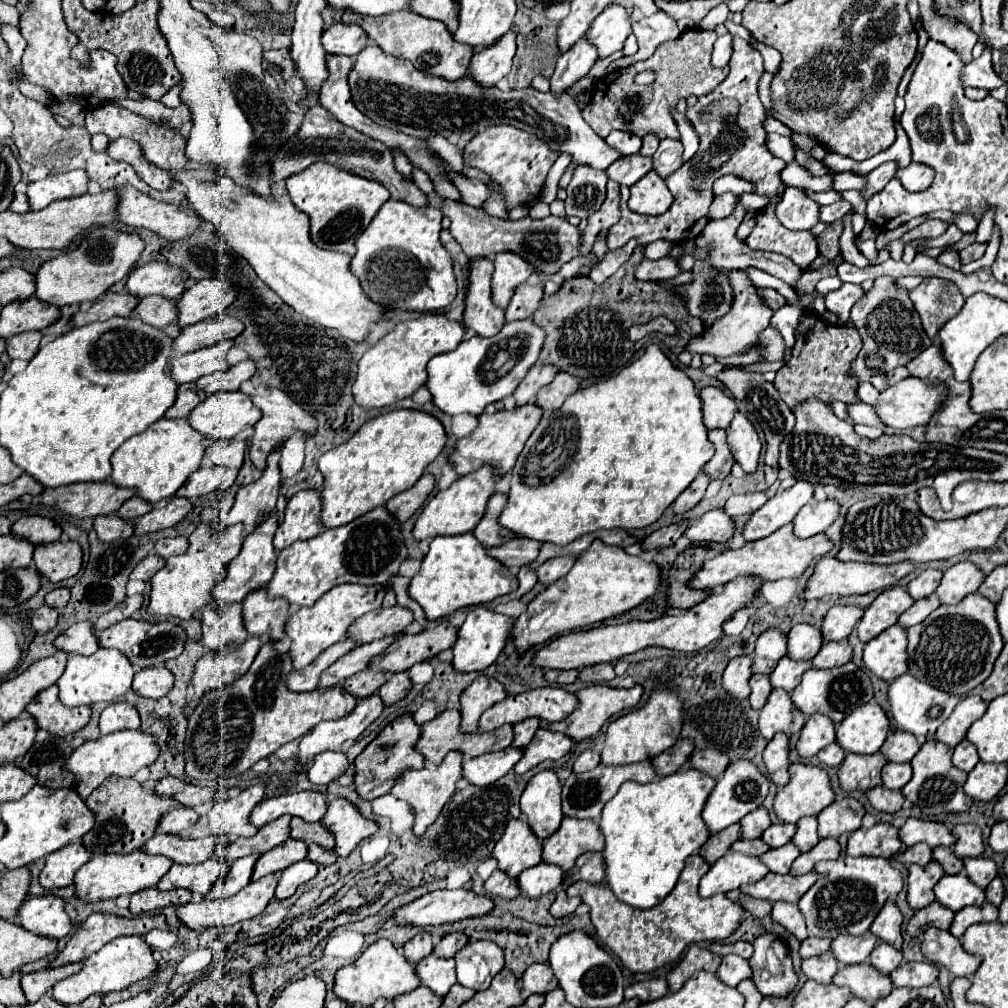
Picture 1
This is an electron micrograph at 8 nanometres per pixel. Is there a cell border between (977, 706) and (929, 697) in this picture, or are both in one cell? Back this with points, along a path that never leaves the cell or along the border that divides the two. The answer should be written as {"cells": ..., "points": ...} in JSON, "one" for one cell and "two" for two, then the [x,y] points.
{"cells":"two","points":[[936,740],[935,735],[937,729],[952,715],[954,708],[958,706],[959,701],[961,701],[961,698]]}

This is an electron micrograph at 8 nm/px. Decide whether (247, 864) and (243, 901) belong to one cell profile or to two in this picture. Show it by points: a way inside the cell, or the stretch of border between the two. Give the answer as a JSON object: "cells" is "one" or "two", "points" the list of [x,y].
{"cells":"two","points":[[204,897],[205,899],[227,899],[227,897],[236,895],[252,880]]}

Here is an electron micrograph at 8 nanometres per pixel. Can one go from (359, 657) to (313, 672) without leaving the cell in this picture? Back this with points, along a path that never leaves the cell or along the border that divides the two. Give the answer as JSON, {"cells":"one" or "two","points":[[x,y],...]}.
{"cells":"two","points":[[318,688],[323,671],[335,663],[339,657],[355,649],[357,645]]}

